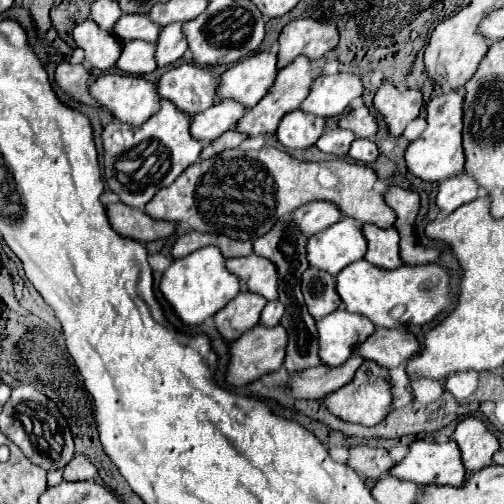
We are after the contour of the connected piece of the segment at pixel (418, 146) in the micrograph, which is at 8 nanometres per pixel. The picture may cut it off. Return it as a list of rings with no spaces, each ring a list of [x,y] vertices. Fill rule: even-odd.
[[[456,90],[456,94],[446,92],[444,96],[436,96],[430,100],[430,104],[426,106],[426,130],[422,132],[422,136],[412,142],[404,154],[406,158],[406,166],[408,172],[412,172],[416,178],[424,180],[424,182],[442,182],[448,180],[456,174],[460,174],[464,170],[464,152],[462,152],[462,138],[460,138],[460,130],[462,130],[462,104],[464,104],[464,90]]]

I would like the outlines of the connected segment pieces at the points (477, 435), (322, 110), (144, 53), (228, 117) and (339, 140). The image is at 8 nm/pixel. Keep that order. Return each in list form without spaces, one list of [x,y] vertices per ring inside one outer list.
[[[464,418],[454,432],[454,442],[460,448],[460,456],[466,474],[476,472],[492,464],[492,454],[500,448],[496,436],[478,418]]]
[[[320,74],[312,86],[306,100],[300,104],[300,110],[306,114],[314,114],[320,118],[336,118],[340,116],[348,102],[356,96],[362,96],[364,86],[360,76],[354,74]]]
[[[128,42],[122,46],[122,54],[116,62],[116,68],[130,76],[144,76],[156,70],[156,60],[152,58],[156,44],[148,42]]]
[[[218,102],[210,106],[208,110],[194,114],[190,122],[190,136],[202,142],[212,142],[240,120],[244,114],[242,106],[236,106],[236,102]]]
[[[332,130],[332,132],[326,132],[320,136],[320,140],[316,142],[318,150],[320,152],[326,152],[326,154],[334,154],[334,156],[346,156],[348,154],[348,146],[352,144],[354,140],[354,134],[348,132],[348,130]]]

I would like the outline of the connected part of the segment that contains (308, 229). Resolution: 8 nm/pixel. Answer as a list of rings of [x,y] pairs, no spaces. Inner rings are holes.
[[[310,202],[308,206],[300,206],[300,210],[290,214],[290,222],[308,238],[320,230],[326,230],[340,218],[342,214],[330,202]]]

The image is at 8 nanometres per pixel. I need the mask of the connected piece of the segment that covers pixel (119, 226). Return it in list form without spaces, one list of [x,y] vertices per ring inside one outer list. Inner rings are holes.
[[[122,202],[108,204],[108,222],[110,226],[124,238],[134,238],[138,242],[150,242],[150,240],[160,240],[160,238],[170,238],[174,234],[176,224],[164,222],[164,220],[154,220],[146,212],[128,208]]]

